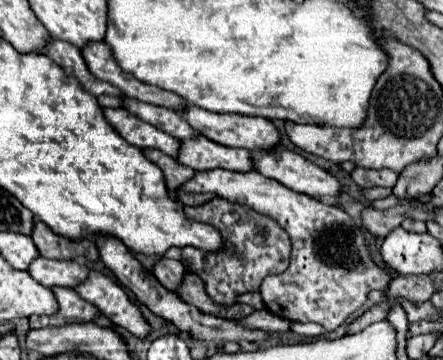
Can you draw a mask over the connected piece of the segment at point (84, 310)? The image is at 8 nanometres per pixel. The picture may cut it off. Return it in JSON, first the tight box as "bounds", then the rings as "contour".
{"bounds":[30,288,98,328],"contour":[[[52,288],[56,300],[58,300],[58,312],[52,316],[32,316],[30,328],[42,328],[42,326],[64,326],[70,322],[90,322],[98,314],[98,308],[94,308],[90,302],[82,300],[72,288]]]}

